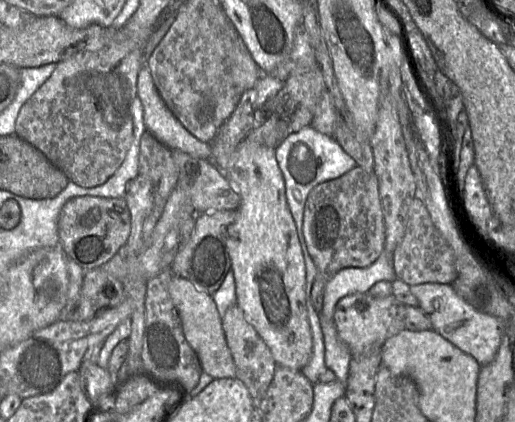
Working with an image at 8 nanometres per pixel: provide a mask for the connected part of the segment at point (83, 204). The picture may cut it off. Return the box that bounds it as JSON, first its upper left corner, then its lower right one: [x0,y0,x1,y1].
[58,196,131,269]

